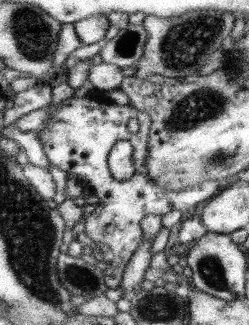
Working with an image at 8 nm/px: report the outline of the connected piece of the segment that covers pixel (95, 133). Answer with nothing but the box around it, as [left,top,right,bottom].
[38,94,223,289]

